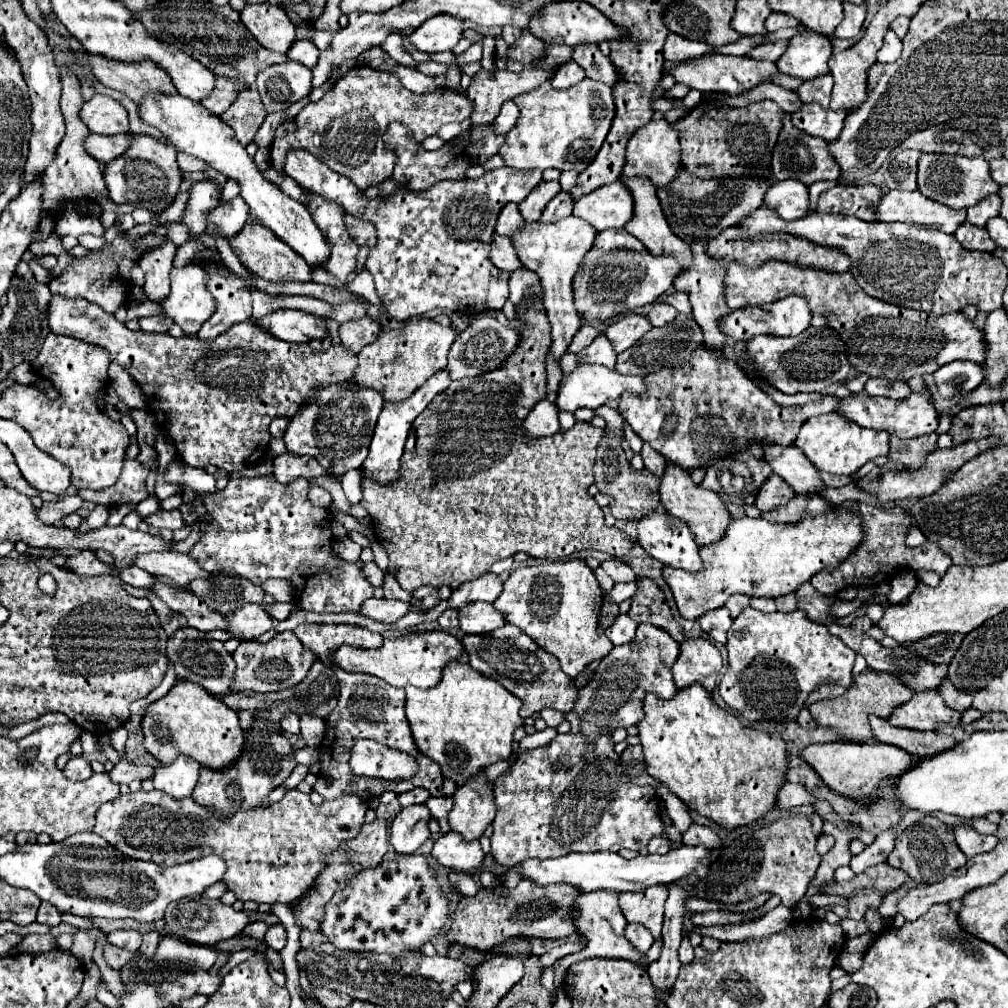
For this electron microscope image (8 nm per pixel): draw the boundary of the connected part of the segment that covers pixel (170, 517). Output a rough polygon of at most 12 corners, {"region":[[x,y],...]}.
{"region":[[163,511],[147,515],[145,523],[171,531],[185,527],[181,513]]}

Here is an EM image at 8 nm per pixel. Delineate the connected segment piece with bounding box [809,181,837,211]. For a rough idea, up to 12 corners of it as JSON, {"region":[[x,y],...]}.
{"region":[[817,181],[809,185],[811,211],[825,189],[837,185],[837,181]]}

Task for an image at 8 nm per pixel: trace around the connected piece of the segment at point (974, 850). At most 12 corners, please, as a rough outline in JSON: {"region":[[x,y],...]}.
{"region":[[967,821],[955,825],[957,847],[967,859],[993,851],[993,835],[979,835]]}

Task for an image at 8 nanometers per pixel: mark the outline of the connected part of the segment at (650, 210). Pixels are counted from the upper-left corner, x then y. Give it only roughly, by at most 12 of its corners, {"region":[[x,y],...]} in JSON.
{"region":[[621,179],[635,199],[625,225],[651,255],[671,255],[681,271],[691,247],[669,229],[655,187]]}

